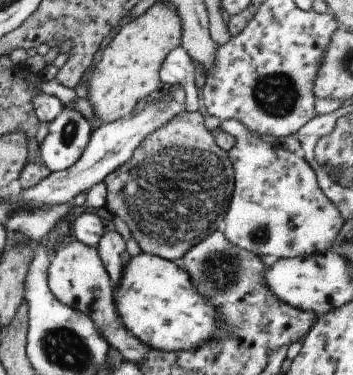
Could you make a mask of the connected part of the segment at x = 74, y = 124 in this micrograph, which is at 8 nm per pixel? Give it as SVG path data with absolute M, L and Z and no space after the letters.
M63 107L59 116L49 123L48 134L41 142L40 162L51 171L62 171L73 166L79 158L95 125L74 108Z

